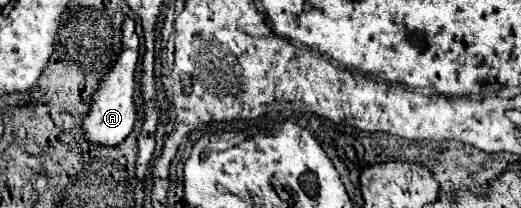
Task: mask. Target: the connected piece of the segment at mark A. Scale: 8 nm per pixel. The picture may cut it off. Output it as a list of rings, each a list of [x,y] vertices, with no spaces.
[[[126,18],[122,24],[122,54],[118,56],[114,68],[100,82],[96,94],[92,96],[92,108],[88,110],[82,122],[82,128],[90,142],[102,146],[116,146],[122,140],[126,140],[126,136],[134,130],[134,124],[138,120],[136,102],[134,102],[134,94],[136,94],[134,74],[138,64],[138,52],[140,52],[140,38],[136,34],[136,22],[132,18]]]

